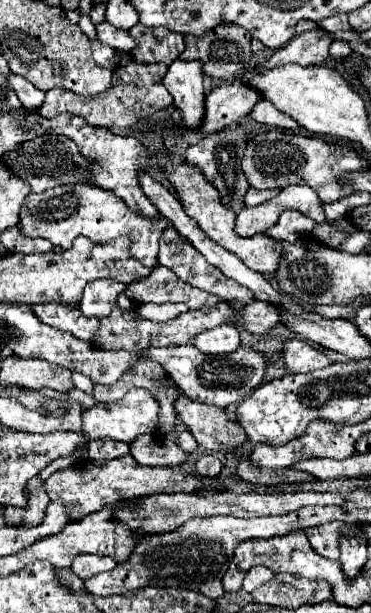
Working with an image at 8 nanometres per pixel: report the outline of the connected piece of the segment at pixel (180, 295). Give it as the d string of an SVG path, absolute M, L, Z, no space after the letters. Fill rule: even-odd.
M156 267L148 279L140 279L136 283L130 283L126 289L126 295L134 303L186 303L188 309L200 309L200 307L212 307L220 303L222 299L218 295L206 293L202 289L196 289L184 281L180 281L170 269Z

